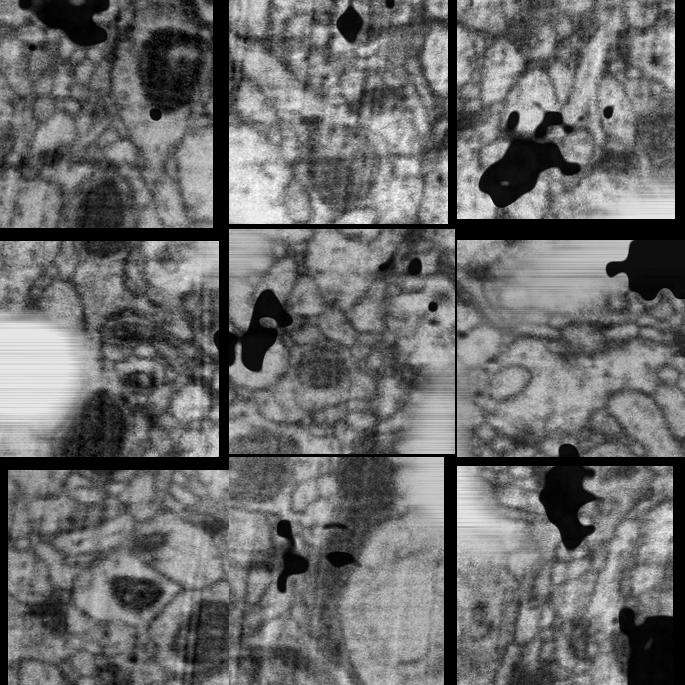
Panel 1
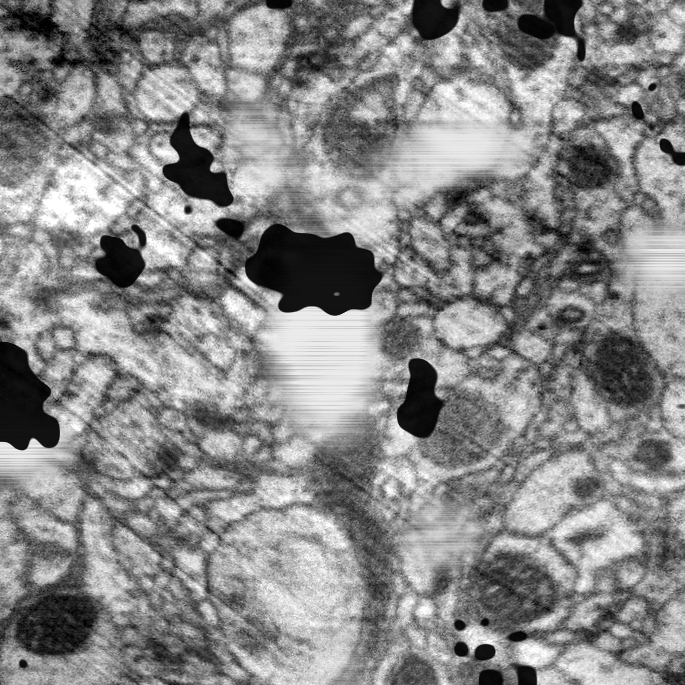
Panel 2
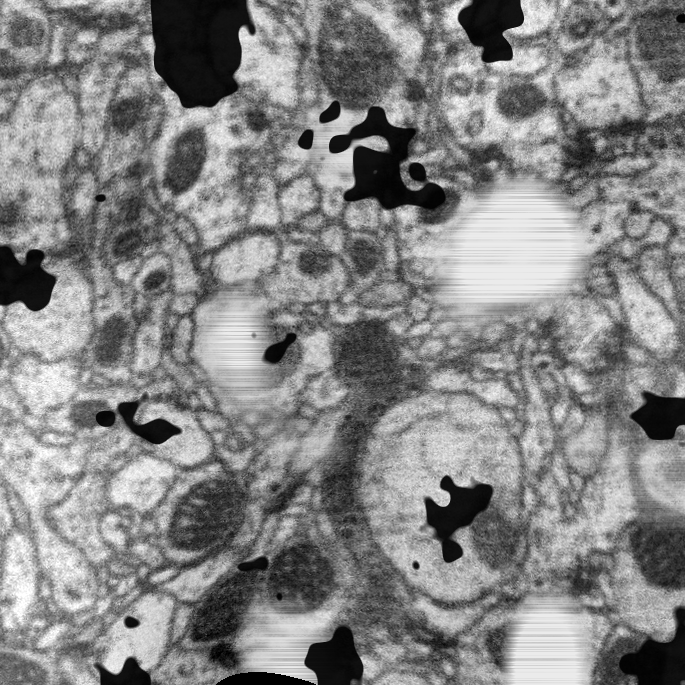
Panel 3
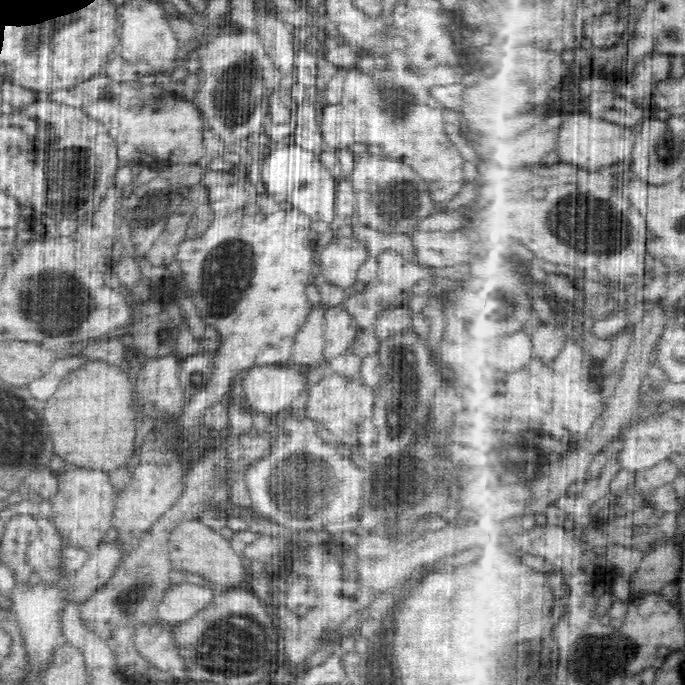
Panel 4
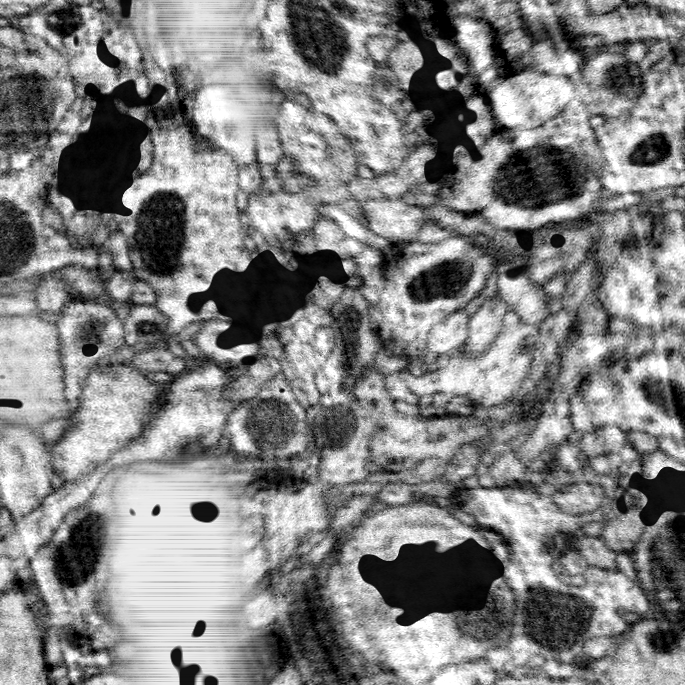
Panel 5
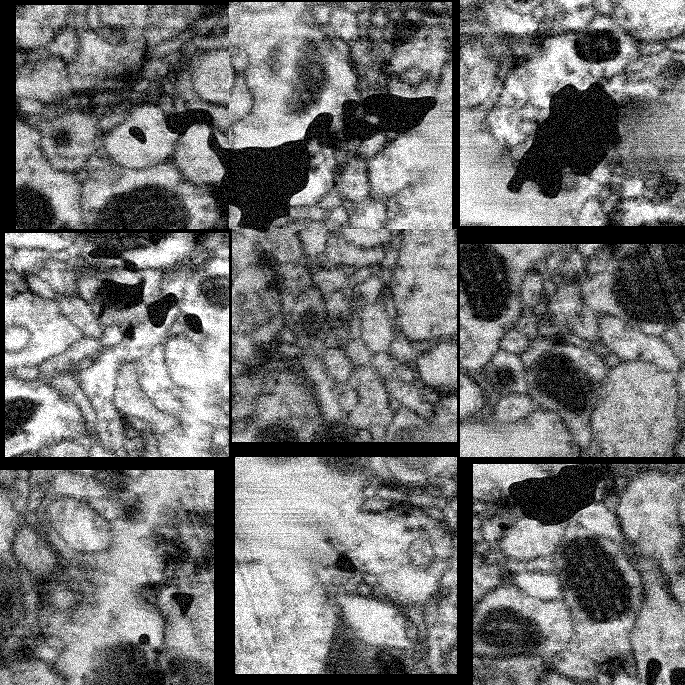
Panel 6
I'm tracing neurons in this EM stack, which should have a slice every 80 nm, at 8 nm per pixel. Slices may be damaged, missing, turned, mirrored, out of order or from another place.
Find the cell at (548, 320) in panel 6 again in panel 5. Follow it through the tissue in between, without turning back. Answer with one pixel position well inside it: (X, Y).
(51, 296)

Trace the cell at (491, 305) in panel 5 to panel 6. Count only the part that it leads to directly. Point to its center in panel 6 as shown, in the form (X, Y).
(183, 362)

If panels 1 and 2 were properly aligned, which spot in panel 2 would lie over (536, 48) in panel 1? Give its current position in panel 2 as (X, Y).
(157, 42)

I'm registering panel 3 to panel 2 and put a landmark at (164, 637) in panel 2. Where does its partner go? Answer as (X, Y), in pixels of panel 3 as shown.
(575, 557)

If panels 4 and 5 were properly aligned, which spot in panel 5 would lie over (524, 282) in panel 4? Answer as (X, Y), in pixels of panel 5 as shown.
(475, 254)

